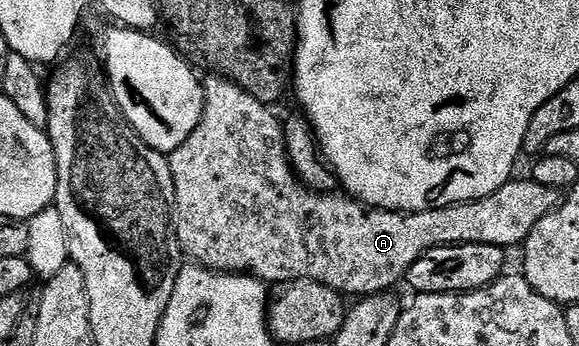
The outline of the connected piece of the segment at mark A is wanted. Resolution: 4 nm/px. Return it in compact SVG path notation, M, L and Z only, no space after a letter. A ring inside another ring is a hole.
M223 77L205 78L203 85L204 113L202 121L198 123L194 129L194 133L190 133L190 137L186 141L182 141L182 145L178 145L178 149L171 151L168 155L168 164L170 165L170 173L174 177L174 197L176 198L174 222L176 225L176 236L180 242L180 250L187 258L188 255L192 258L189 260L193 264L208 267L211 271L222 271L225 275L247 273L269 285L285 283L286 281L298 281L299 279L313 279L330 289L340 292L345 297L378 295L391 292L393 290L392 286L399 279L401 282L407 276L409 269L414 263L425 255L426 252L435 247L473 243L474 245L498 245L505 249L511 249L511 247L519 248L530 237L534 225L538 225L538 221L542 221L542 217L546 217L552 211L556 210L562 202L561 192L554 189L546 189L546 185L538 185L531 177L524 177L524 179L519 179L519 177L513 178L506 185L502 185L502 189L498 189L486 197L475 199L469 203L455 203L449 207L434 209L433 211L410 211L407 213L403 211L387 211L386 209L378 209L377 207L367 207L365 203L361 203L359 199L354 199L347 193L311 191L302 180L296 178L296 174L290 165L288 154L286 153L284 124L279 118L276 120L276 115L272 112L275 110L269 104L250 97L250 93L243 91L238 84L231 83L230 80Z

